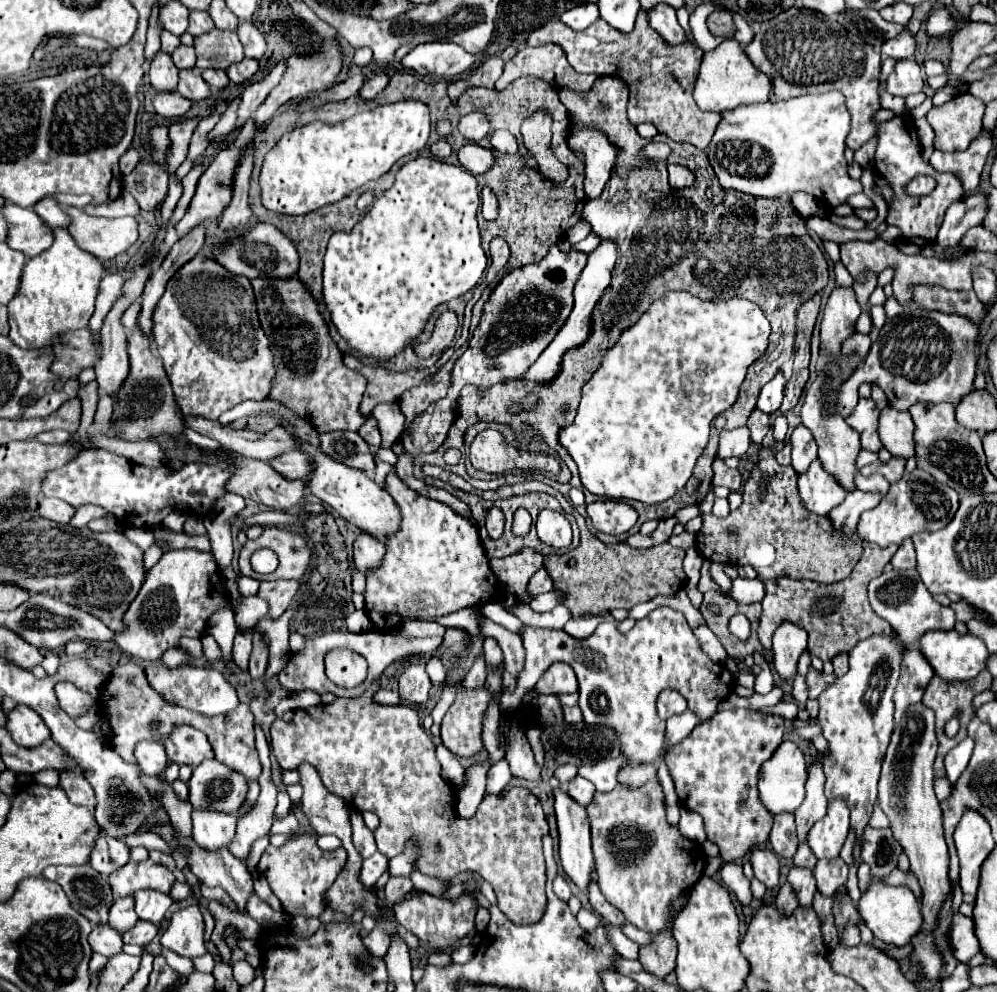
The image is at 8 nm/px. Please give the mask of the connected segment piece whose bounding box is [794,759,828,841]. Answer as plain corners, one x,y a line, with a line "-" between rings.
814,759
808,767
808,781
806,781
806,799
804,803
796,809
796,831
798,831
798,839
804,841
812,823
816,823
816,819
824,817
828,799
824,795
824,771
822,771
822,763
818,759

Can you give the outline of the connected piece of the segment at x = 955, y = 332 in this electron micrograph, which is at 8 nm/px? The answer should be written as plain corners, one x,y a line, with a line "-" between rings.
912,309
888,319
862,361
864,365
860,365
844,387
840,387
840,415
846,417
848,411
856,407
858,387
862,383
876,383
888,395
888,403
900,411
906,411
912,403
922,399
958,405
960,399
972,391
980,349
976,335
978,327
962,315

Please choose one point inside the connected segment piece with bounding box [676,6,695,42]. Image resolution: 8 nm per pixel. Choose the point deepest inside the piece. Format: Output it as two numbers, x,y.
682,14

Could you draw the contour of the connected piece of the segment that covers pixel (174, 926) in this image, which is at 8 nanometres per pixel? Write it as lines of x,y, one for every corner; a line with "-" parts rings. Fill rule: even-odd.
190,905
186,909
178,909
172,913
168,929
162,935
162,945
184,955
184,957
198,957
206,953
204,947
204,917
198,905

